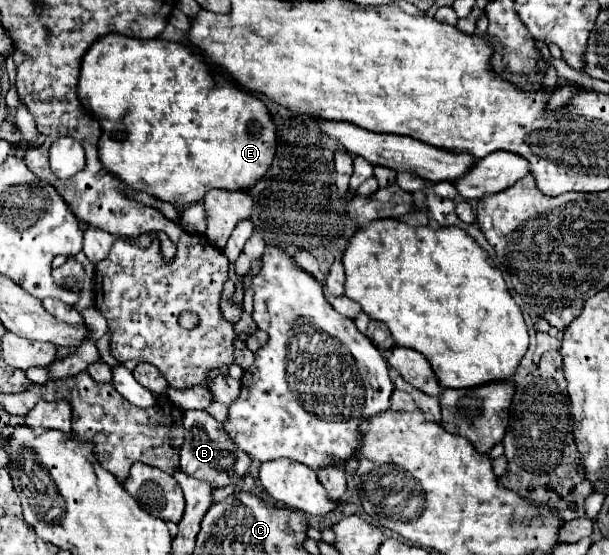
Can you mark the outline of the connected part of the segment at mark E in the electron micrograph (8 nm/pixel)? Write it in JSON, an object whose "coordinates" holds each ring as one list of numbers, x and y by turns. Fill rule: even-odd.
{"coordinates":[[119,33,103,35,83,55,81,75,79,75,79,99,83,103,87,101,89,111,95,115,95,119,101,125,99,159,101,159,103,167,109,169,119,179,123,179,125,183,129,183,129,187,133,187,137,191,145,191,149,195,155,195,155,197,159,197,159,199,175,205,177,209,201,201,205,197,205,193,211,191,211,189,229,189,229,191,235,191,235,189,249,189,249,187,253,187,265,175,265,171,269,169,269,165,273,161,273,155,275,155,275,143,277,143,275,125,273,125,273,119,271,119,267,107,263,107,263,101,257,99,255,95,245,93,237,85,233,85,225,77,223,71,209,67,197,53,193,53,193,49,189,49,187,45,181,45,181,43,171,43,171,41,165,41,165,39,145,41,145,39,125,37,125,35,119,35]]}

